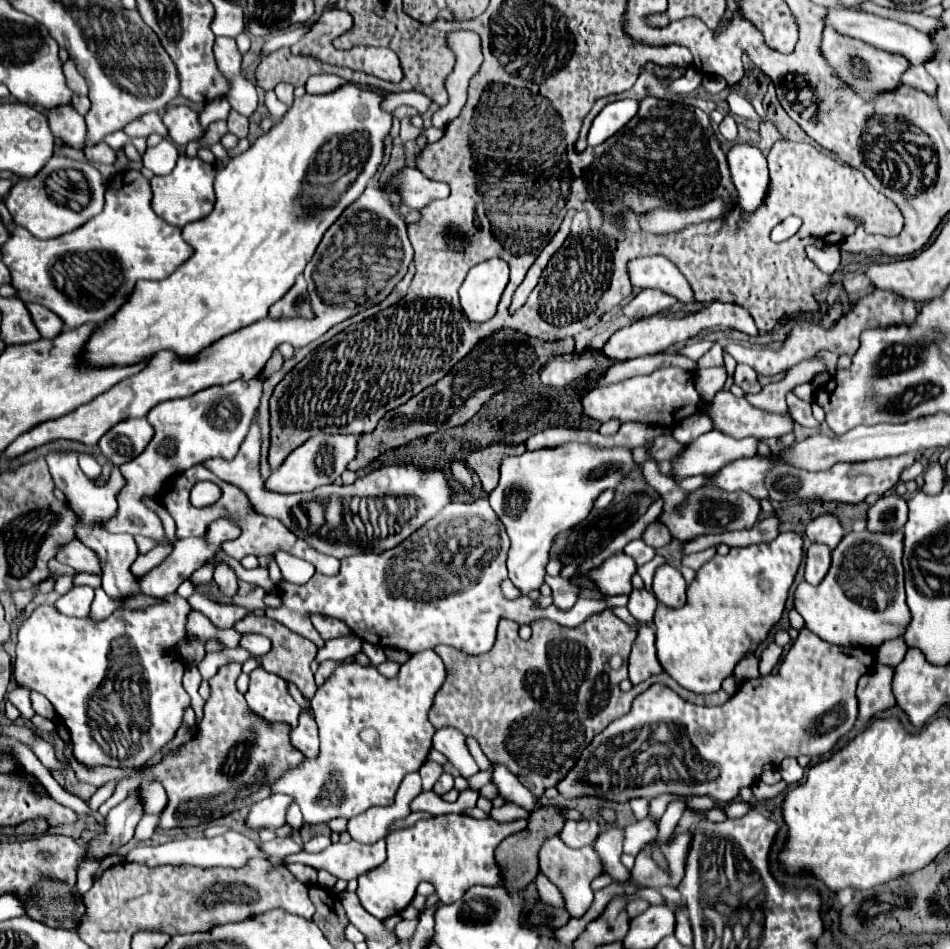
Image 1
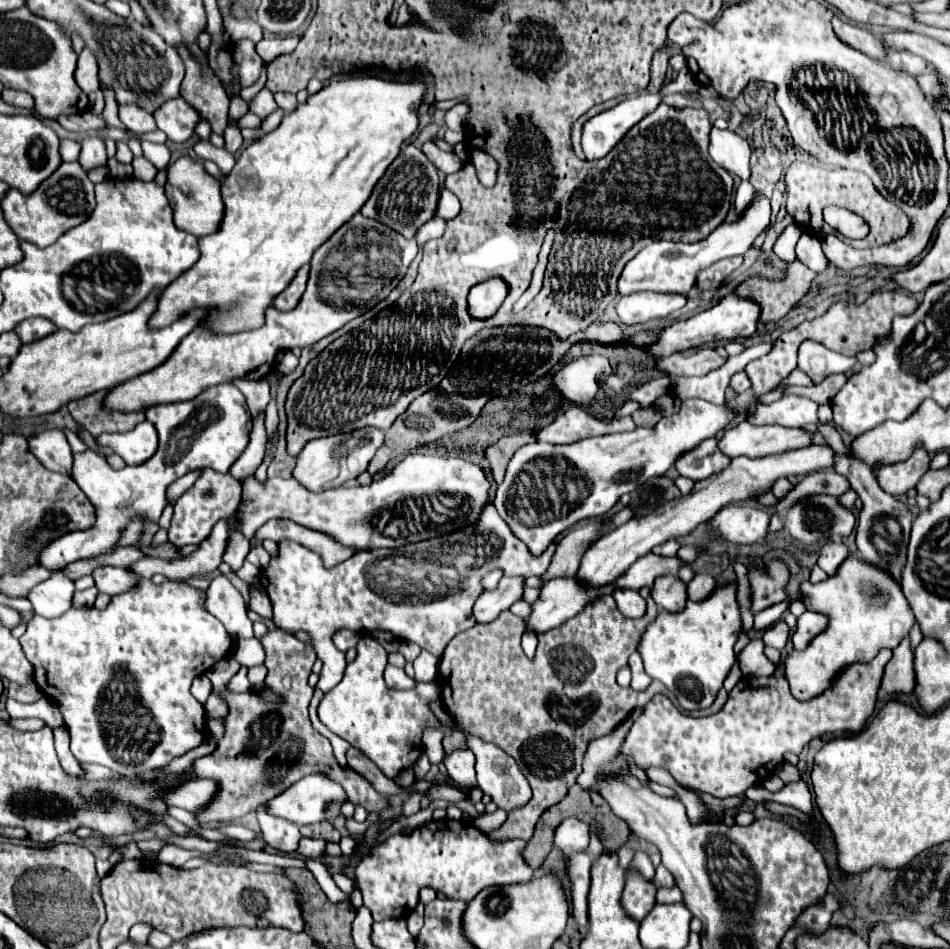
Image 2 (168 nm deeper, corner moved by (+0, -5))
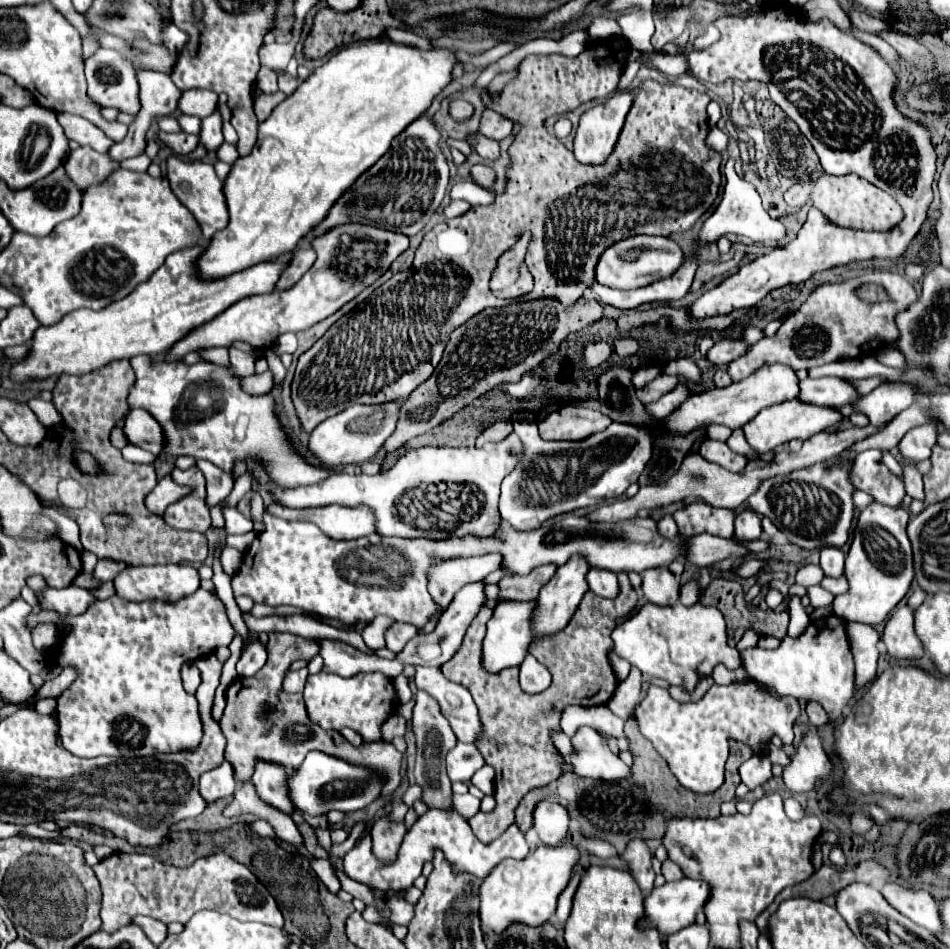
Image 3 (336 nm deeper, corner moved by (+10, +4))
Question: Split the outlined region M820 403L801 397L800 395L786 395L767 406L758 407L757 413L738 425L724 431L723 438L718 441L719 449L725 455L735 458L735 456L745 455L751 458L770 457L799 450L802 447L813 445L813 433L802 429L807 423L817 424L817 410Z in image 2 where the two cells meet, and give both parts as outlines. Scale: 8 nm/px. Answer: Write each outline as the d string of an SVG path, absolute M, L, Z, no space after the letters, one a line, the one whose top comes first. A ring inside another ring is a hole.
M786 395L767 406L758 407L757 413L749 417L749 423L754 425L781 425L787 427L803 427L807 423L817 424L817 410L820 403L801 397Z
M749 420L724 431L718 441L725 455L745 455L751 458L770 457L813 445L813 433L801 427L781 425L754 425Z

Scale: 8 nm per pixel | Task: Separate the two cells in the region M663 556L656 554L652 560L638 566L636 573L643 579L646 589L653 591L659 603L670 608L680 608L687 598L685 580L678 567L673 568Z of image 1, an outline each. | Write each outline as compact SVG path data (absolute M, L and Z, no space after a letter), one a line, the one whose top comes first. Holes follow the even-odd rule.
M656 554L652 560L649 560L649 562L645 562L645 564L637 567L638 569L636 573L641 577L641 579L643 579L644 587L649 591L652 590L653 577L657 571L656 569L665 563L667 563L665 558Z
M663 564L656 569L652 590L659 603L670 608L680 608L687 598L685 580L678 567Z

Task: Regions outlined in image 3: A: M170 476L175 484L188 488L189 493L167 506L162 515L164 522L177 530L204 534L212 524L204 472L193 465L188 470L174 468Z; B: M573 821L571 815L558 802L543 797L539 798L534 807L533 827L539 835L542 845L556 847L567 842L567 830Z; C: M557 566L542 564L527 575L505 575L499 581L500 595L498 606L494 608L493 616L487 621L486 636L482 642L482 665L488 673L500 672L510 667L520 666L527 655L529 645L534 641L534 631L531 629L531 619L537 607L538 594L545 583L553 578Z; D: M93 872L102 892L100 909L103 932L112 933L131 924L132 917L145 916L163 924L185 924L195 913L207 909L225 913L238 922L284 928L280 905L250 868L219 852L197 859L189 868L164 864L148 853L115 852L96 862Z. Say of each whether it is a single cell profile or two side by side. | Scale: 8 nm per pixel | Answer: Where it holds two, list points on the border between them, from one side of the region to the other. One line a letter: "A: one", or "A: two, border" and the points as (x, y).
A: one
B: one
C: two, border (535, 599), (517, 600), (499, 601)
D: one

